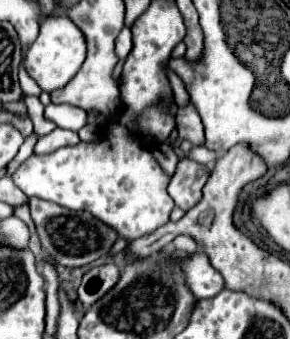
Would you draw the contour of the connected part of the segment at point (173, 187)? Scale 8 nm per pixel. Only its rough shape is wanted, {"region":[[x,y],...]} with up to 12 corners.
{"region":[[182,159],[168,185],[176,207],[200,203],[210,169]]}

